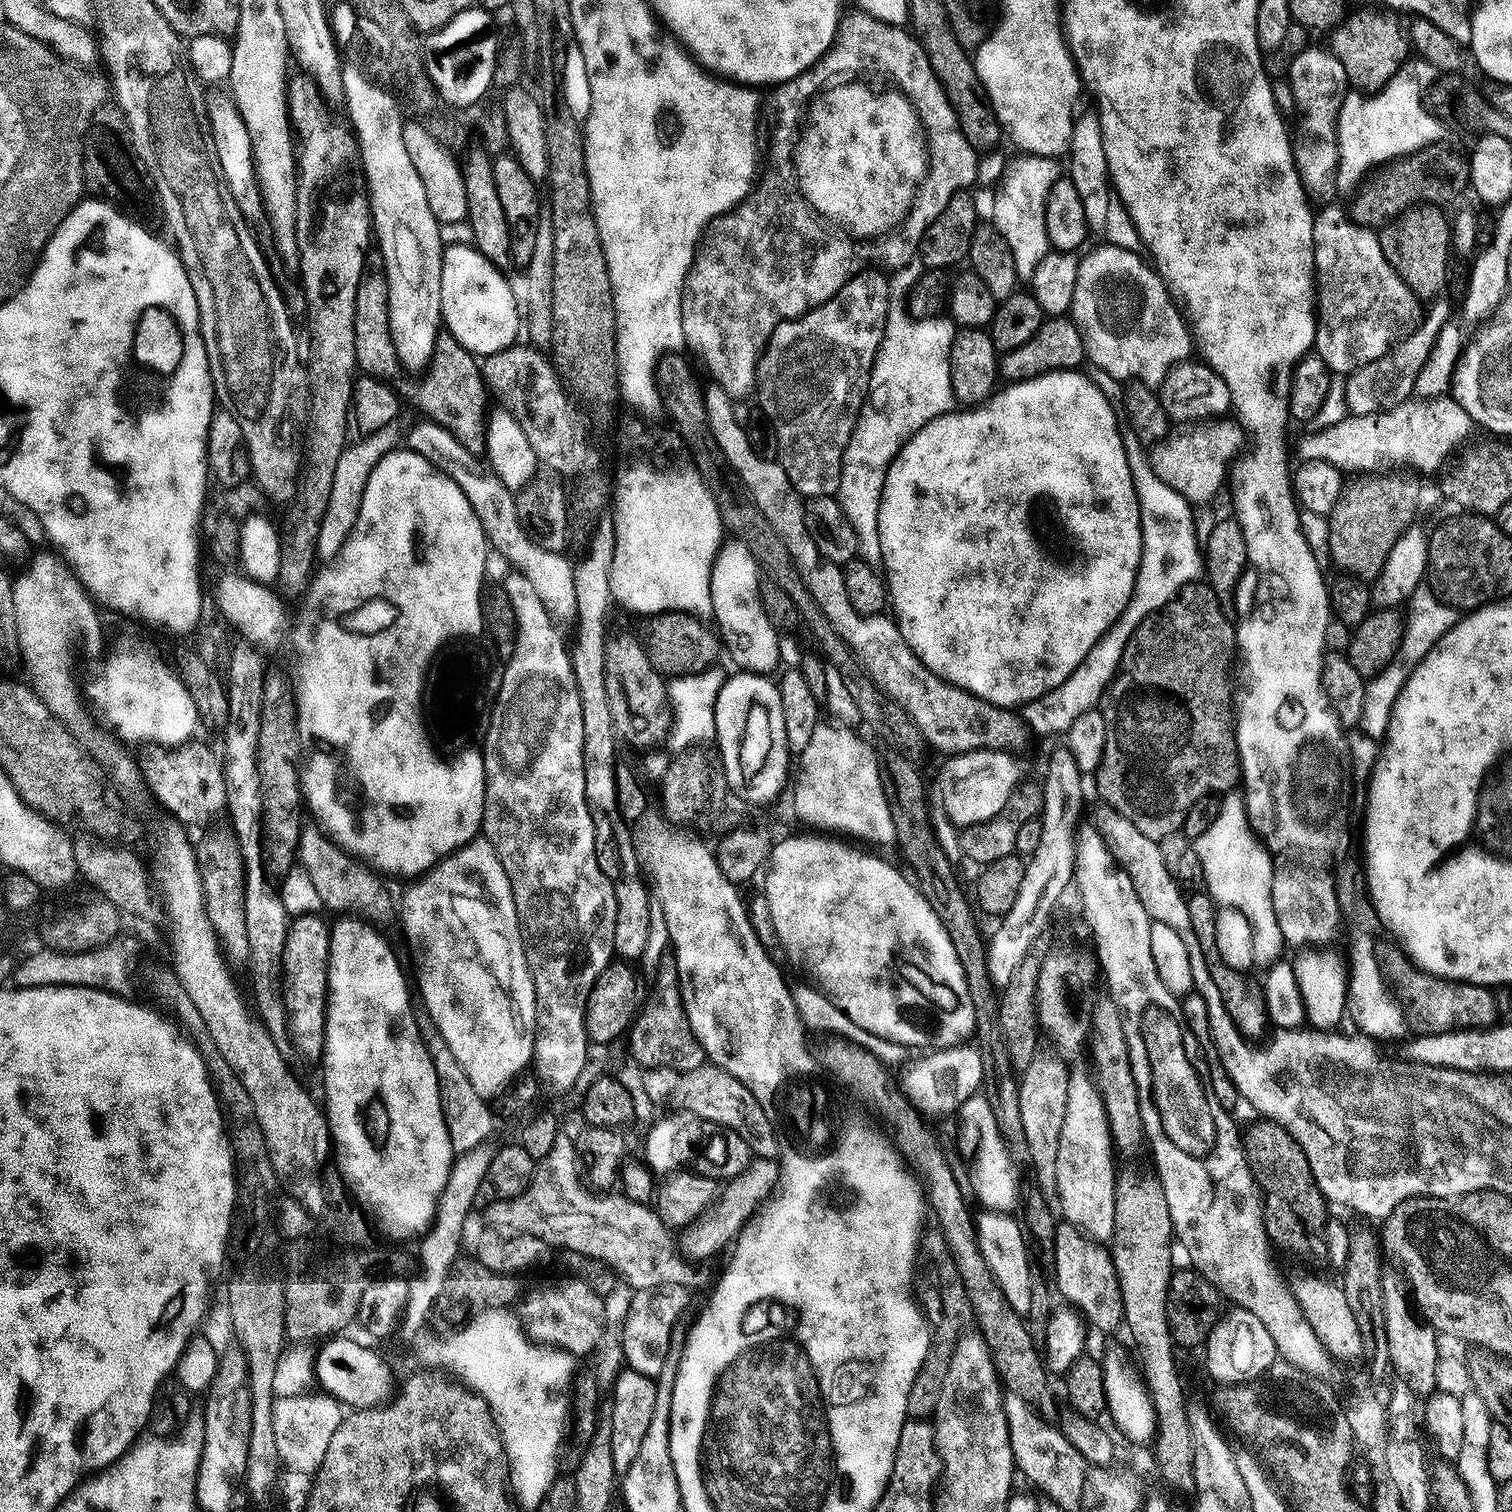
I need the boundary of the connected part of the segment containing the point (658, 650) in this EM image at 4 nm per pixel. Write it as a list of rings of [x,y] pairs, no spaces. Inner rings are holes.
[[[666,613],[655,617],[643,619],[638,628],[637,639],[642,643],[646,658],[650,664],[662,677],[667,680],[678,679],[683,676],[704,672],[711,666],[718,665],[727,672],[736,668],[733,647],[729,647],[722,642],[706,625],[702,624],[699,617],[689,613]]]

